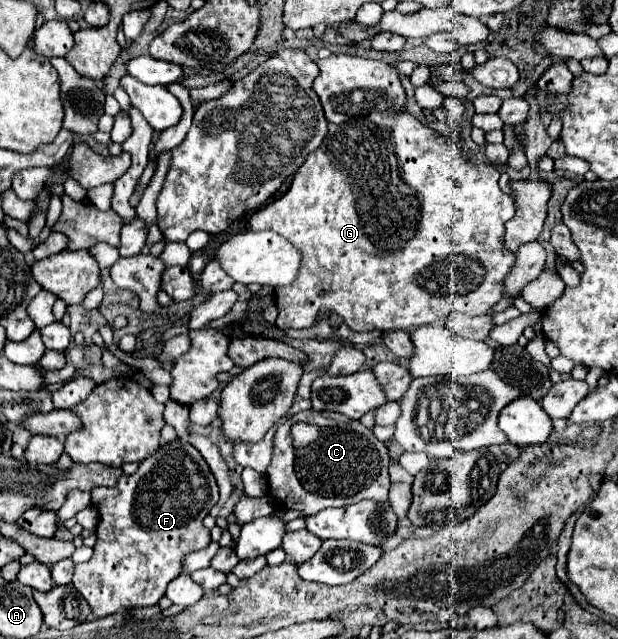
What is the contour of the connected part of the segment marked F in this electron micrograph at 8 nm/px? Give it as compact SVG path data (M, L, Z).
M185 440L163 444L153 456L145 458L139 464L137 472L131 478L119 478L113 488L103 486L91 490L91 502L99 512L99 524L95 528L97 544L89 562L75 564L73 586L87 600L93 614L97 618L105 618L119 610L155 606L163 598L167 584L179 576L181 558L189 552L209 546L211 536L209 530L203 528L203 518L211 512L217 500L217 484L207 462L199 450Z

